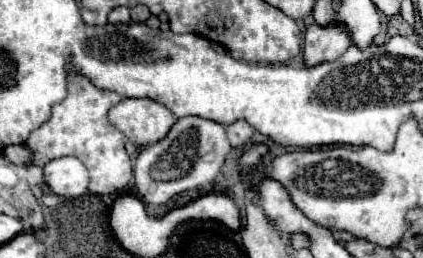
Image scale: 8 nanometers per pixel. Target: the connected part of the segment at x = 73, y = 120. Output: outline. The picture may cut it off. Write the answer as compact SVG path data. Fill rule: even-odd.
M81 75L69 77L69 93L65 101L53 105L51 119L35 129L25 141L25 147L29 147L33 153L33 159L27 163L27 167L45 167L57 157L73 155L81 159L89 171L91 193L107 195L125 189L133 177L133 163L125 151L125 135L107 119L107 111L119 101L121 97L117 93L95 89L91 81Z

